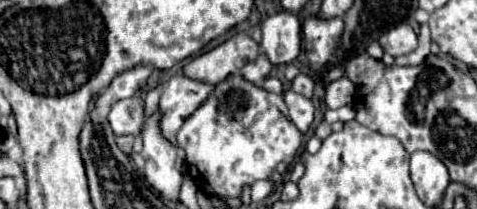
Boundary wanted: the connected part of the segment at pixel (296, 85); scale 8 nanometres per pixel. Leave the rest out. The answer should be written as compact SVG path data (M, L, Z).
M299 74L299 76L293 80L293 90L299 92L299 94L303 94L303 96L307 96L307 98L311 98L313 86L315 86L315 82L313 82L313 78L311 78L309 74Z

